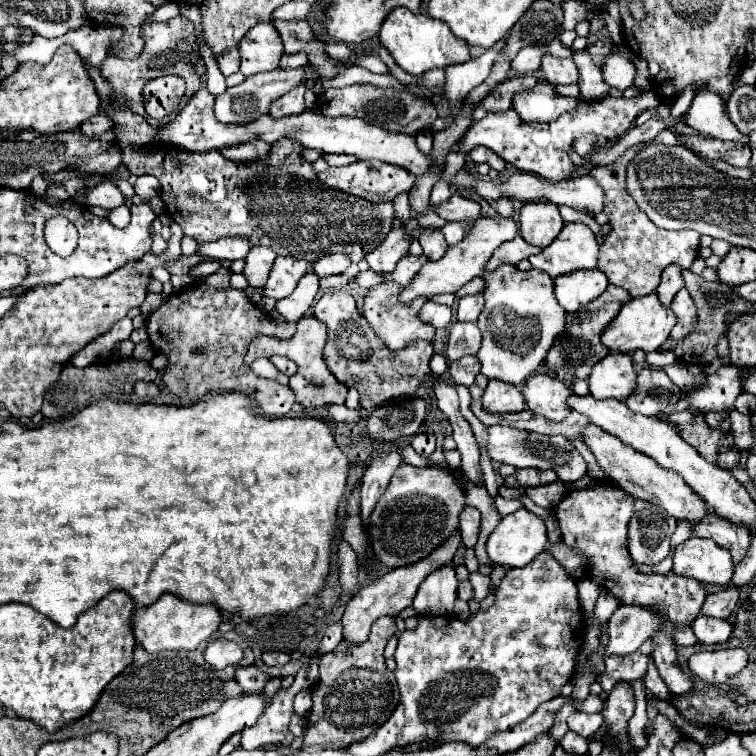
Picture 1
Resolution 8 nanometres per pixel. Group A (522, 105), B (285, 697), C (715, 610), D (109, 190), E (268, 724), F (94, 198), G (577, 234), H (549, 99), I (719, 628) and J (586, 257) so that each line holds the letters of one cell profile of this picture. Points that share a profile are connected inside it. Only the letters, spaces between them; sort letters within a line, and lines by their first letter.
A H
B E
C
D F
G J
I

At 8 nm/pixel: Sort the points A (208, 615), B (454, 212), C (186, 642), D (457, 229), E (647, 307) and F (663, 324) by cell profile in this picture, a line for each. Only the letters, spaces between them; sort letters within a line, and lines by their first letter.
A C
B
D
E F

